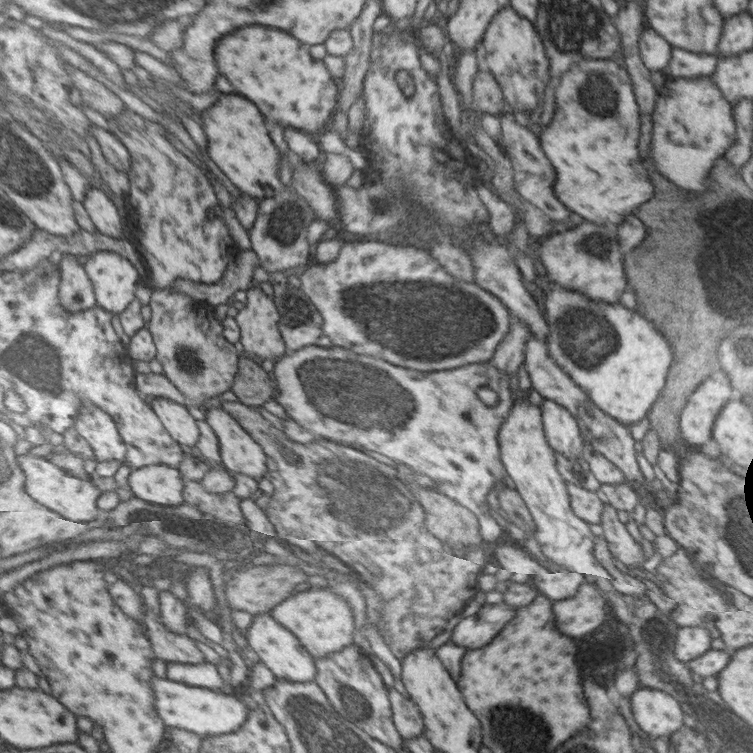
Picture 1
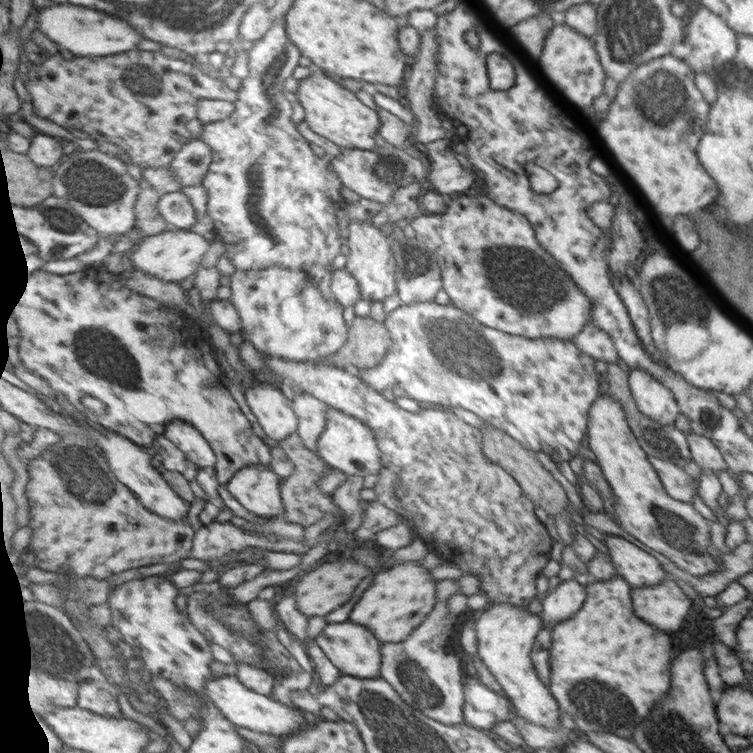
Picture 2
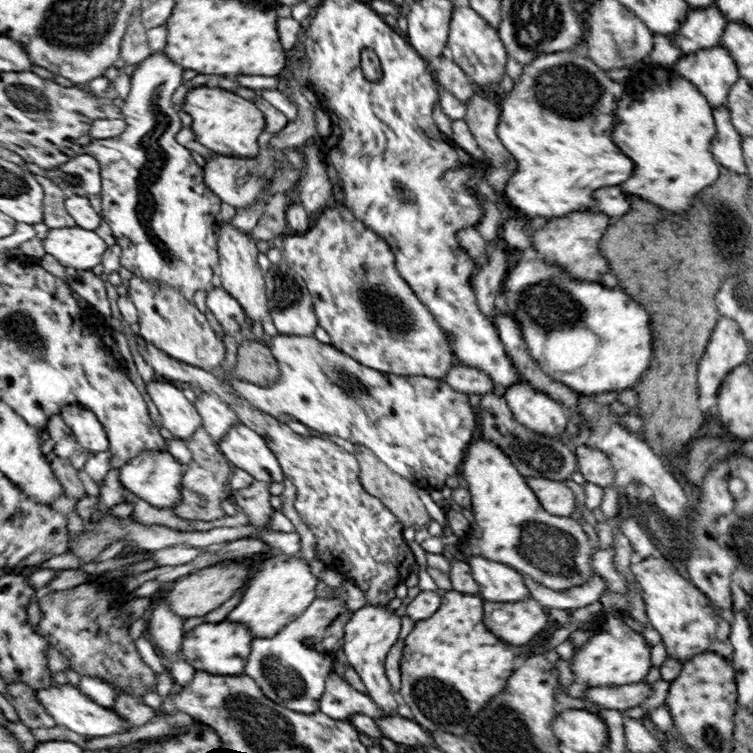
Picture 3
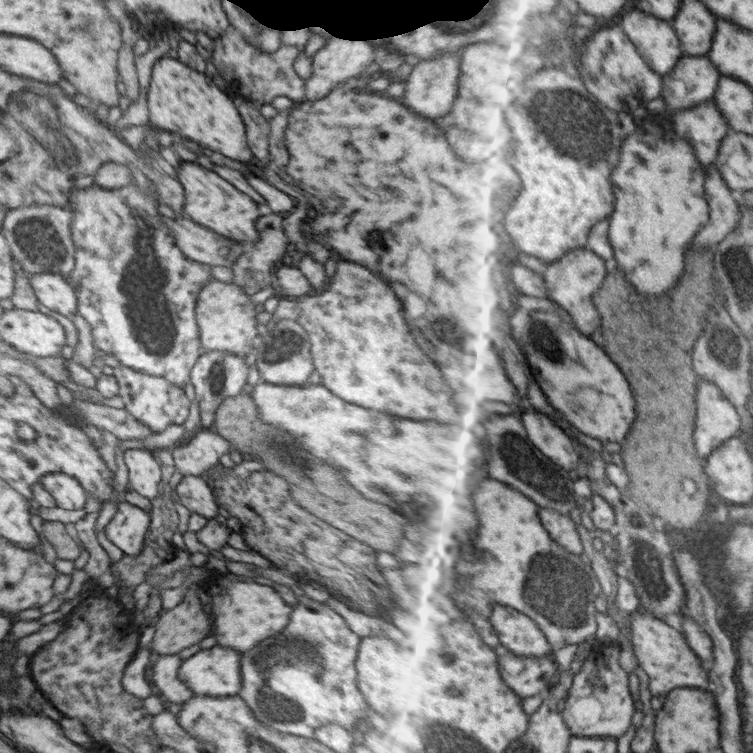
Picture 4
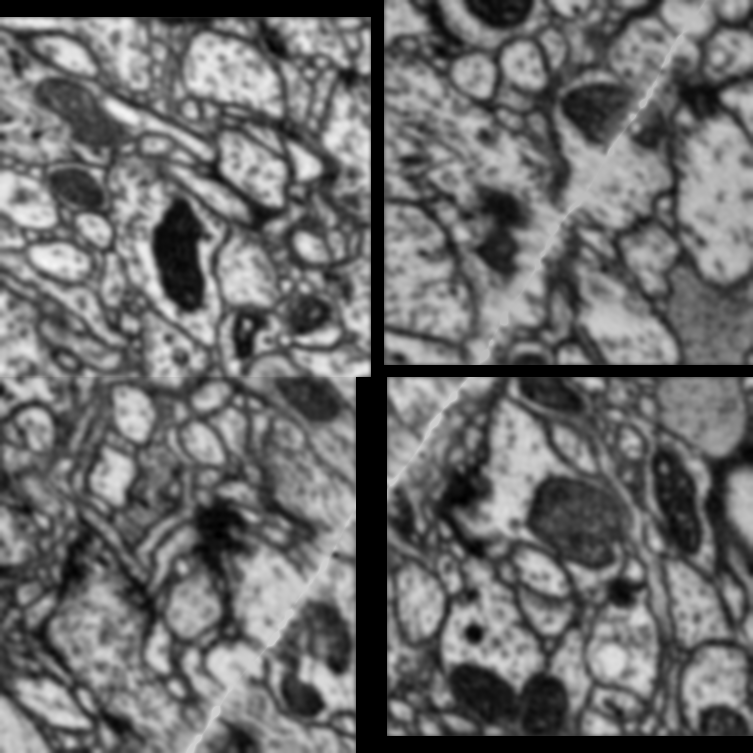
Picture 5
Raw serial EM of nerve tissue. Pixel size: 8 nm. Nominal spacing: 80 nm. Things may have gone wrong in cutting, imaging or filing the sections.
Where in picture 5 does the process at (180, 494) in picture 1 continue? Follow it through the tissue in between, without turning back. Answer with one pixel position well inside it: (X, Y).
(113, 476)

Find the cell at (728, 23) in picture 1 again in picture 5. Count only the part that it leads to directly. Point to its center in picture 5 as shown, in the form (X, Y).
(733, 51)

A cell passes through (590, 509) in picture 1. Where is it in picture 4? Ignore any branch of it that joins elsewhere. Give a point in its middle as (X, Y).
(561, 527)

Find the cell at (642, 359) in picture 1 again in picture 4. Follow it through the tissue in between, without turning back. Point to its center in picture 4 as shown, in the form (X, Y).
(590, 392)

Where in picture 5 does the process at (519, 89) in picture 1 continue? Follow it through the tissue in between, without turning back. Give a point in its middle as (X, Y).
(523, 67)

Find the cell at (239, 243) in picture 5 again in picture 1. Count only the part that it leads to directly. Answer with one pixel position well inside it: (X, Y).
(260, 324)

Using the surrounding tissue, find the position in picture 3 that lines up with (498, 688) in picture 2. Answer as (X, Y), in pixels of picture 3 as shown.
(356, 682)

